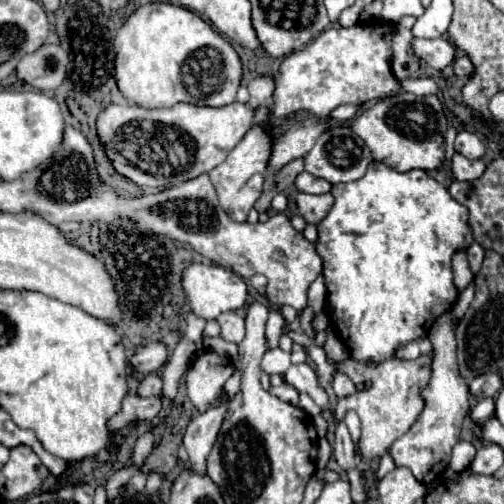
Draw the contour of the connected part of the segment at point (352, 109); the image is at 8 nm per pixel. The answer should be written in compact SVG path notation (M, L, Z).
M342 104L342 106L338 106L338 108L330 114L330 118L332 118L332 120L338 120L338 122L344 122L344 120L352 120L358 112L360 112L360 106Z

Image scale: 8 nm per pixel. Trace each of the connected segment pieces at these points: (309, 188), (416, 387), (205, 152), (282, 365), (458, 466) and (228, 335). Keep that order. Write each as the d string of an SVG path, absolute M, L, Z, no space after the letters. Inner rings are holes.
M302 172L296 178L296 190L306 192L306 194L324 194L324 192L330 192L332 186L322 178L316 178L316 176L310 176L308 172Z
M432 352L430 354L422 354L416 360L384 360L382 364L362 364L354 358L346 358L344 362L338 364L338 372L346 374L356 386L358 390L352 396L346 398L338 398L336 404L336 422L344 418L346 410L354 410L360 416L362 422L362 438L360 438L360 452L364 458L380 458L382 454L388 452L390 444L406 434L412 424L416 422L416 418L420 416L422 408L424 408L424 398L420 396L420 390L426 388L426 384L430 382L430 374L432 374Z
M232 102L222 108L208 108L208 106L192 106L192 104L174 104L172 108L156 108L156 110L144 110L140 106L120 106L120 104L108 104L96 118L96 132L98 140L102 140L102 146L106 150L106 156L114 164L114 170L128 180L132 180L138 186L152 186L152 188L164 188L172 184L188 182L204 172L210 172L218 164L224 162L228 152L244 138L244 134L252 128L254 110L246 104Z
M268 348L262 358L262 370L266 374L284 374L290 368L290 354L280 348Z
M458 442L452 449L449 467L458 473L464 472L470 466L474 454L476 454L476 448L470 442Z
M224 312L216 318L222 328L222 338L230 342L242 342L244 338L244 318L236 312Z

